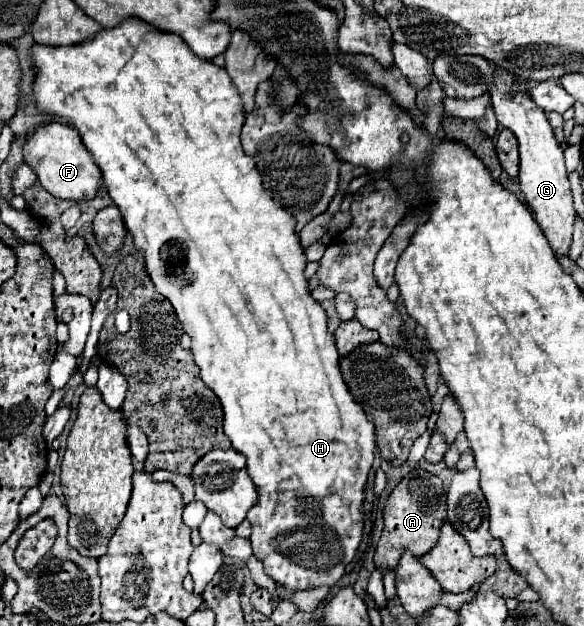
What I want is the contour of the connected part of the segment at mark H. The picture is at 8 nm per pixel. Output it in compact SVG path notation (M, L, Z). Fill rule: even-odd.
M132 16L132 18L126 18L122 24L118 24L118 26L114 26L114 28L102 28L100 32L96 32L94 38L88 38L88 40L84 40L84 42L80 42L80 44L70 44L70 46L44 46L44 44L34 42L34 44L30 46L30 50L28 50L28 54L30 54L30 62L32 62L32 66L34 66L34 72L36 72L36 74L34 74L34 84L32 84L34 100L36 100L36 108L38 108L42 114L48 114L48 116L52 116L52 118L58 118L58 120L62 120L62 122L66 122L66 124L70 124L70 126L74 126L74 128L78 130L82 142L84 142L84 146L86 146L86 150L90 152L90 156L94 158L94 162L96 162L96 164L100 166L100 170L102 170L104 184L106 184L106 188L108 188L108 196L112 198L112 202L114 202L114 204L118 206L118 210L122 212L122 218L124 218L126 230L128 230L128 232L132 234L132 238L134 238L134 246L144 254L148 276L152 278L156 290L158 290L162 296L166 296L166 298L170 300L170 304L174 306L174 310L176 310L176 314L178 314L178 318L180 318L180 322L182 322L184 332L190 334L190 338L192 338L192 354L194 354L194 362L196 362L198 368L200 368L200 378L204 380L204 384L206 384L208 388L214 390L214 394L216 394L216 396L220 398L220 402L222 402L222 410L224 410L224 432L226 432L226 436L230 438L232 448L246 456L246 468L248 468L248 474L250 474L250 478L252 478L252 482L254 482L254 486L256 486L256 490L258 490L258 502L248 510L248 516L246 516L246 520L250 520L250 524L252 524L252 536L250 536L250 542L252 542L252 548L254 548L254 556L264 564L264 572L266 572L268 576L272 576L276 582L280 582L280 584L284 584L284 586L288 586L288 588L292 588L292 590L306 590L306 588L332 586L332 584L336 584L336 582L342 578L346 566L352 562L352 558L354 558L354 554L356 554L356 550L358 550L358 546L360 546L360 538L362 538L362 502L364 502L364 486L366 486L368 472L370 472L370 466L372 466L372 460L374 460L374 450L376 450L374 426L372 426L372 422L368 422L368 418L366 418L362 406L354 402L352 394L348 392L348 388L346 388L346 384L344 384L344 378L342 378L342 374L340 374L340 366L338 366L340 354L338 354L338 350L336 350L336 346L334 346L334 336L332 336L332 334L328 332L328 328L326 328L326 320L328 320L328 318L326 318L326 312L324 312L324 308L320 306L320 302L316 302L316 300L310 296L310 292L308 292L308 288L306 288L306 278L304 278L306 258L304 258L304 248L300 246L298 236L294 234L294 218L292 218L292 216L290 216L282 206L276 206L276 204L272 202L272 196L270 196L268 190L262 186L262 180L260 180L260 174L258 174L256 162L254 162L250 156L246 156L244 150L242 150L242 146L240 146L240 128L242 128L242 124L244 124L242 100L240 100L236 88L232 86L228 72L226 72L224 68L216 66L216 64L210 62L210 60L204 60L204 58L194 56L194 52L186 46L186 42L184 42L178 34L164 32L164 30L156 30L154 26L142 22L140 18L134 18L134 16Z

